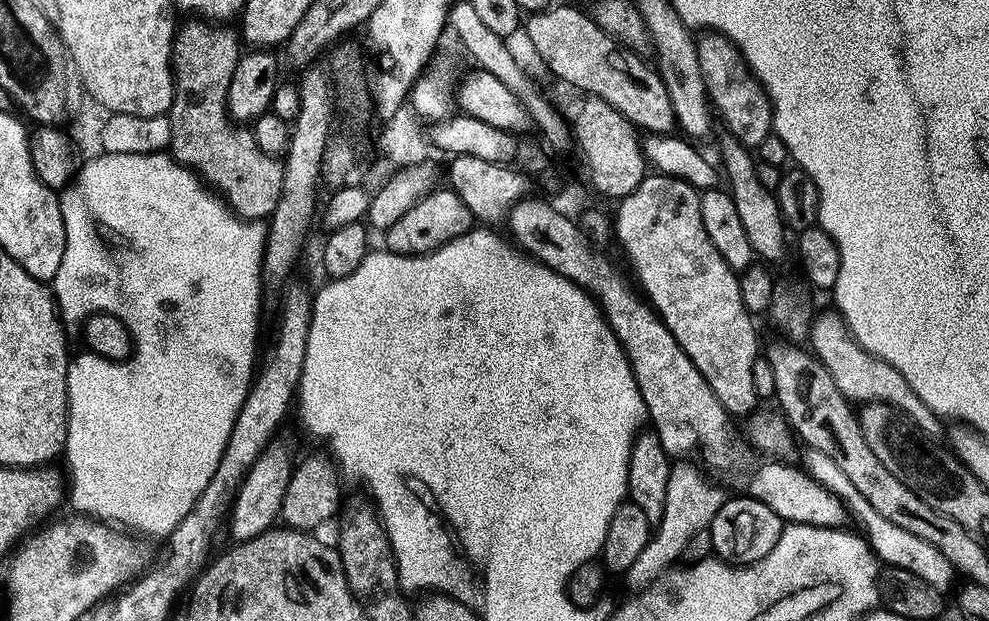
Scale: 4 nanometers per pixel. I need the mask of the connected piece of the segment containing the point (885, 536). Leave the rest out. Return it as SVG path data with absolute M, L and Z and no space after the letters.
M850 486L845 487L842 496L846 501L846 508L851 519L853 516L864 527L862 535L868 541L868 547L876 555L877 561L883 562L885 565L888 563L889 569L910 570L910 574L918 574L918 578L930 582L930 586L934 586L939 592L947 593L949 591L948 587L958 579L958 573L950 562L950 558L943 556L936 547L930 546L930 542L925 542L922 538L910 534L910 530L902 530L902 526L894 526L894 522L882 518L882 514L878 514L878 510L874 510L874 506L870 506L870 502L866 502L866 498L862 498L862 494L858 494L858 490L854 490Z

